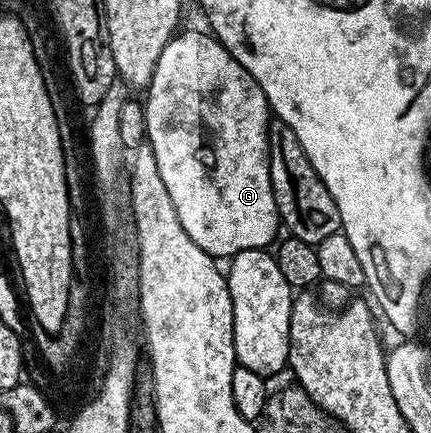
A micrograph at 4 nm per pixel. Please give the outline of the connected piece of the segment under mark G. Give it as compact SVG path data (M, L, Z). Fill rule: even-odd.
M206 30L182 31L172 35L165 45L151 85L145 91L146 142L153 149L153 157L157 157L157 170L165 181L165 189L169 189L173 209L177 209L185 233L189 233L205 253L214 255L216 260L227 261L242 250L270 248L276 242L275 234L281 231L269 173L271 154L267 127L273 112L261 85L219 44L214 34Z

